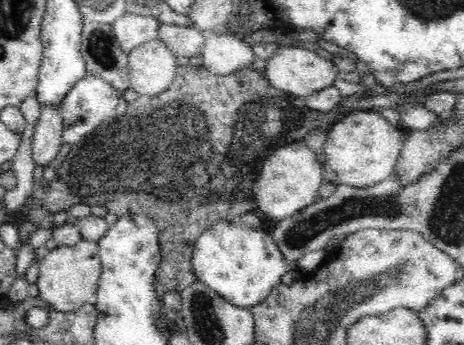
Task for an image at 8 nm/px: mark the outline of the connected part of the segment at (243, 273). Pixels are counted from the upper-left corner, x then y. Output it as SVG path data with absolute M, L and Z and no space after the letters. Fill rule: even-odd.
M221 221L199 235L193 249L191 266L196 279L217 291L233 306L242 308L252 308L261 303L293 269L268 229L263 227L256 231L229 221Z

